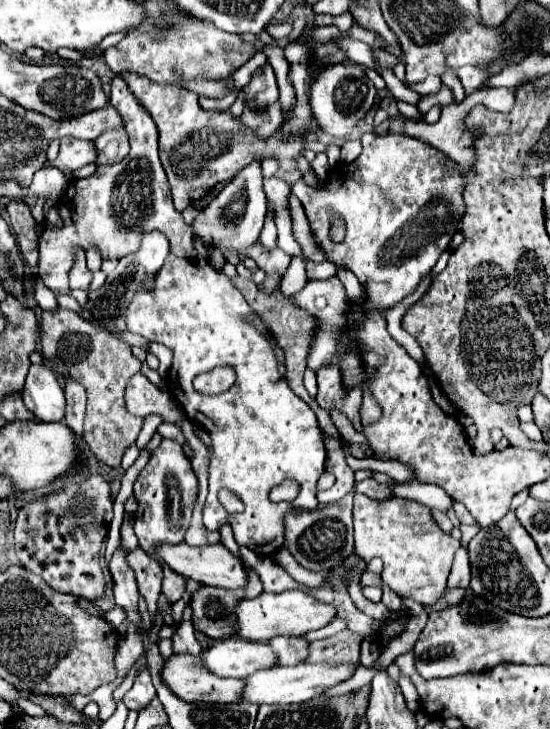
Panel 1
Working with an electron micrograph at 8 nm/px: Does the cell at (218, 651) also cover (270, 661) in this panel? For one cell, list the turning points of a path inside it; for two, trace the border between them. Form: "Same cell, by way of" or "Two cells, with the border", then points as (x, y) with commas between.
Same cell, by way of (244, 655)

